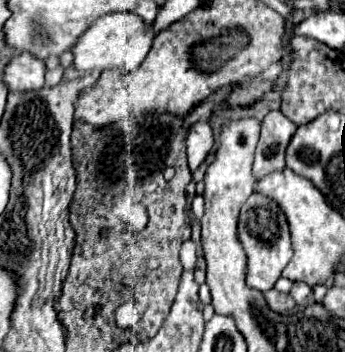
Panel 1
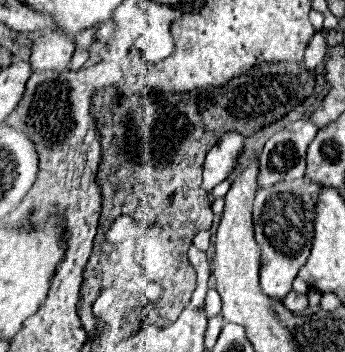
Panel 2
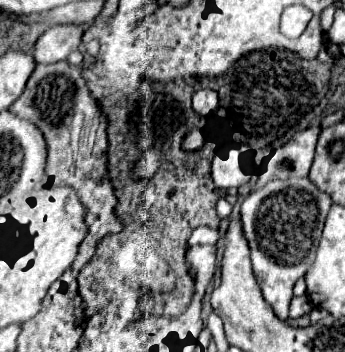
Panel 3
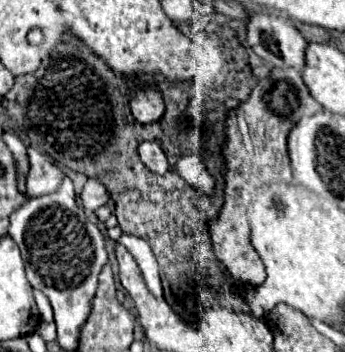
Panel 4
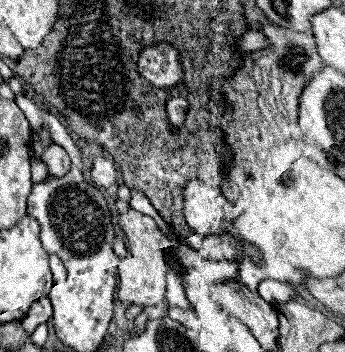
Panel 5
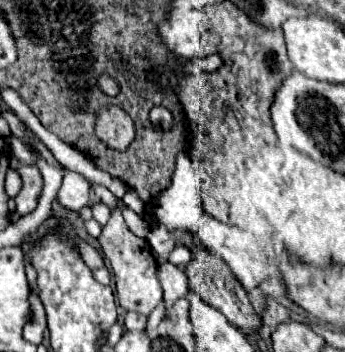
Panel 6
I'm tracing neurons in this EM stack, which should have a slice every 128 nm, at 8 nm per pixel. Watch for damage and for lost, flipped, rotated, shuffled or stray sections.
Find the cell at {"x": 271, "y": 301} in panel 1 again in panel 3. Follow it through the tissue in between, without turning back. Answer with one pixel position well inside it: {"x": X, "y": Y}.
{"x": 301, "y": 306}

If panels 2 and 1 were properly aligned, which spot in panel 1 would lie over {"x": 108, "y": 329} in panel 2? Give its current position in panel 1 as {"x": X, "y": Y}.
{"x": 95, "y": 337}

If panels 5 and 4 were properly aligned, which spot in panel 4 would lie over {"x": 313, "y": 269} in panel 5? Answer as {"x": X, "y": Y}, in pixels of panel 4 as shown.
{"x": 313, "y": 288}

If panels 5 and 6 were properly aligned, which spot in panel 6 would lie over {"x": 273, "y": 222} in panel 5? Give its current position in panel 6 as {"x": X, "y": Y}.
{"x": 271, "y": 231}

